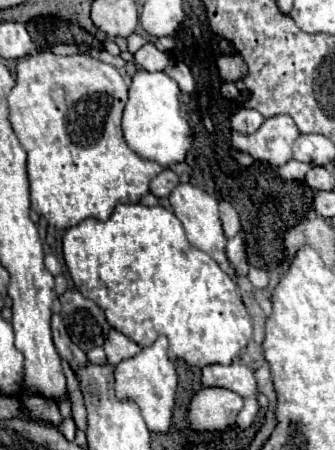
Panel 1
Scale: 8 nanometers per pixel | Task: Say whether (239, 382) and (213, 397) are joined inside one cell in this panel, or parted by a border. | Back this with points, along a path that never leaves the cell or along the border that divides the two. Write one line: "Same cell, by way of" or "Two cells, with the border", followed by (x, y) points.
Two cells, with the border (203, 387), (227, 388), (228, 390), (233, 390), (244, 399), (242, 414), (240, 414), (240, 418), (235, 425)

